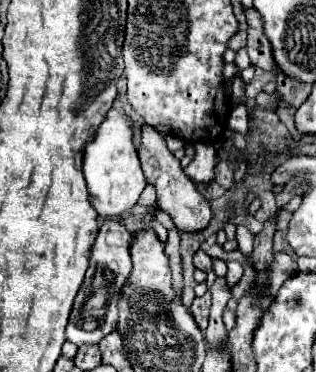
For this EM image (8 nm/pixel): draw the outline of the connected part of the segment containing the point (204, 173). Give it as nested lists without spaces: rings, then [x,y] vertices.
[[[208,144],[196,148],[194,160],[184,168],[184,172],[195,183],[214,182],[214,148],[208,148]]]

